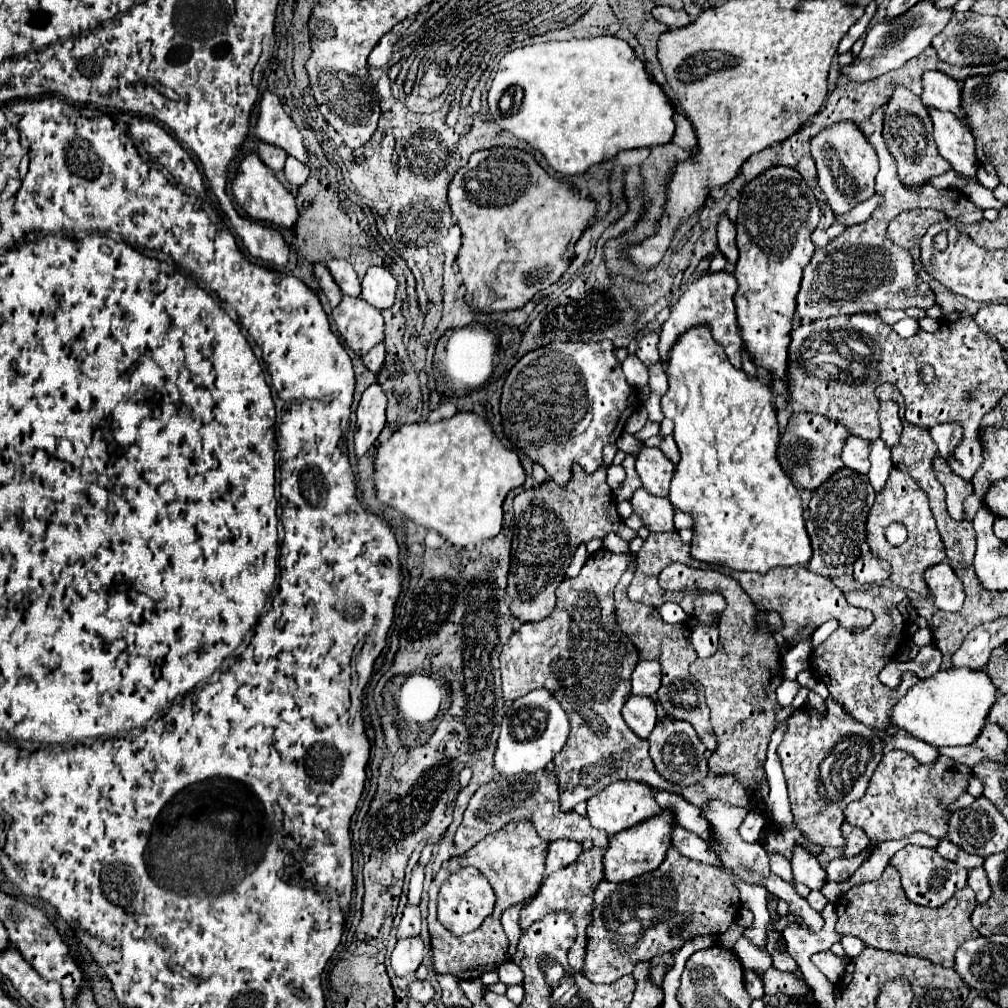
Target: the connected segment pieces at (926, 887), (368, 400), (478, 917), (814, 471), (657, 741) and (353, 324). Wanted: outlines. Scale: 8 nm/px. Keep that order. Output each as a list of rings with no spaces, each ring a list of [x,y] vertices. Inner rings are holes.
[[[907,845],[899,853],[895,853],[889,861],[897,871],[901,873],[901,885],[909,901],[925,907],[941,907],[945,905],[955,891],[963,889],[967,885],[967,869],[943,859],[937,855],[935,849],[925,849],[925,847],[915,847]]]
[[[375,383],[371,385],[357,407],[357,433],[355,433],[355,453],[361,457],[377,441],[379,433],[385,427],[385,409],[387,397],[383,389]]]
[[[463,867],[441,885],[437,897],[437,919],[453,935],[465,935],[475,931],[483,923],[483,919],[491,915],[493,907],[495,907],[495,893],[485,875],[475,867]]]
[[[797,413],[791,415],[789,425],[787,425],[787,433],[781,437],[779,441],[779,463],[783,465],[783,471],[801,487],[813,491],[815,487],[819,487],[821,483],[825,483],[835,471],[843,469],[843,461],[841,461],[841,449],[845,445],[845,439],[851,433],[847,431],[847,427],[839,421],[831,421],[823,415],[817,413]]]
[[[665,715],[655,729],[649,735],[649,755],[657,767],[657,771],[673,783],[683,783],[683,787],[697,783],[699,779],[707,777],[707,759],[705,759],[705,745],[701,743],[701,739],[697,737],[695,729],[691,727],[691,723],[681,721],[681,719],[671,719],[669,715]]]
[[[345,295],[339,307],[333,309],[333,321],[343,345],[353,349],[359,357],[385,339],[381,313],[369,303],[363,303],[363,299]]]

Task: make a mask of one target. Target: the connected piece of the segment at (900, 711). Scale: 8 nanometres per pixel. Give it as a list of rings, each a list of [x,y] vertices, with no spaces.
[[[969,667],[939,669],[935,675],[931,675],[927,679],[919,679],[919,683],[913,685],[911,691],[907,691],[897,701],[897,705],[891,711],[891,725],[897,725],[901,731],[909,733],[911,737],[923,739],[925,743],[935,745],[935,747],[971,745],[971,743],[975,743],[975,739],[979,737],[979,733],[985,727],[987,715],[989,715],[993,703],[997,701],[995,693],[997,693],[997,687],[991,683],[987,671],[983,671],[983,669],[969,669]]]

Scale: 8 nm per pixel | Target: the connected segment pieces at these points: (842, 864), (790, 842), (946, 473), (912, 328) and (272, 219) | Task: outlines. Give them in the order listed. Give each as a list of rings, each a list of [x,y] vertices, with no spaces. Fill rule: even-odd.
[[[869,843],[857,857],[839,857],[839,859],[833,859],[829,865],[827,865],[827,879],[829,881],[837,881],[837,883],[843,883],[847,881],[869,857],[871,853],[875,851],[875,843]]]
[[[777,823],[769,825],[767,831],[763,831],[763,839],[759,839],[759,843],[763,845],[763,849],[773,855],[773,853],[779,853],[783,855],[785,859],[791,861],[793,857],[793,849],[797,845],[801,845],[805,851],[809,851],[811,855],[819,855],[823,851],[821,845],[815,845],[811,843],[797,825],[783,825],[779,827]],[[781,829],[781,831],[779,831]]]
[[[939,457],[935,459],[935,473],[937,473],[937,479],[939,483],[945,487],[947,491],[947,509],[949,509],[949,515],[957,521],[963,521],[965,519],[965,511],[963,511],[963,501],[967,495],[973,493],[973,487],[971,483],[959,479],[947,465],[945,461],[941,461]]]
[[[905,317],[905,319],[897,321],[897,323],[893,325],[893,329],[895,329],[901,337],[911,337],[911,335],[915,335],[915,333],[919,331],[919,325],[917,325],[917,321],[915,321],[915,319]]]
[[[249,153],[239,163],[239,171],[233,179],[233,195],[235,195],[237,203],[247,211],[247,215],[255,221],[265,221],[265,223],[271,223],[271,225],[277,225],[283,229],[291,229],[299,219],[299,211],[297,211],[293,193],[287,191],[279,183],[275,173],[255,153]]]

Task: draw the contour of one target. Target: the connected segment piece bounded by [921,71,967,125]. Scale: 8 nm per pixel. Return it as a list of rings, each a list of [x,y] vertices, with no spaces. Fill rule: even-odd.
[[[939,71],[923,73],[921,99],[927,107],[939,109],[939,111],[949,111],[967,125],[967,117],[961,107],[961,87],[957,81],[953,81],[945,73],[939,73]]]

